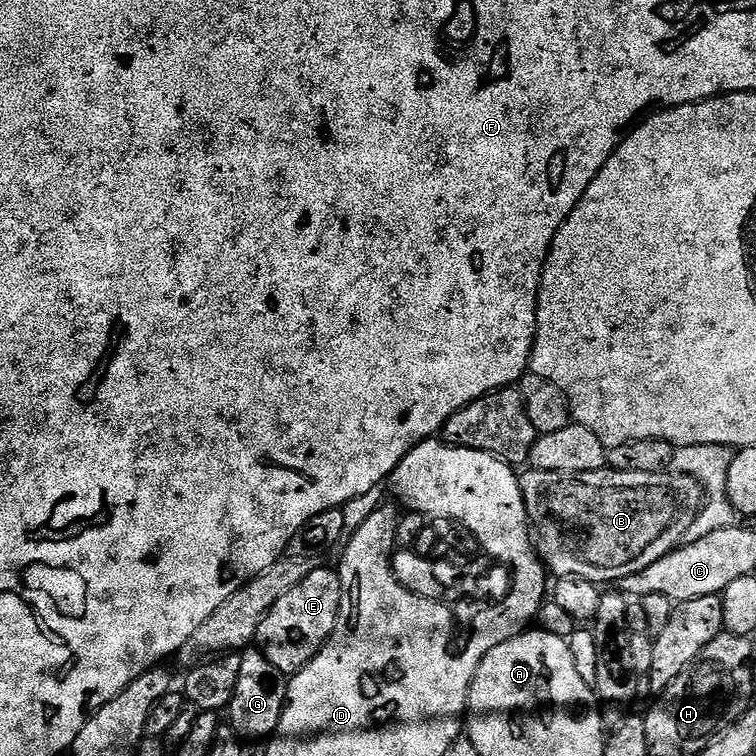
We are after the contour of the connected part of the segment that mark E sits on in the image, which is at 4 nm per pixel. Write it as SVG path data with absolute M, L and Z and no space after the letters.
M313 567L312 572L306 574L306 578L302 578L302 582L298 582L298 586L286 590L286 594L282 594L282 598L278 598L278 602L274 602L274 606L266 614L266 618L262 618L262 626L258 626L258 634L255 638L261 654L270 658L270 662L274 662L274 666L278 666L278 670L282 670L286 674L300 672L320 653L324 648L324 643L332 637L332 631L338 622L341 602L342 582L339 571L335 567Z

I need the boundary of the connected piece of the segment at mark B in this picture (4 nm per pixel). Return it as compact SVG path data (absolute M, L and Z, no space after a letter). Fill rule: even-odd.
M603 468L597 472L587 472L586 474L578 474L571 476L570 474L558 474L557 472L547 472L546 470L528 470L520 476L520 489L522 490L522 498L524 505L528 511L528 523L531 531L534 533L534 543L536 545L536 555L544 562L545 569L553 577L577 576L578 578L586 578L590 582L601 586L608 586L613 582L625 580L630 574L638 574L646 566L650 566L656 561L658 555L665 556L679 548L685 543L690 526L694 526L694 522L700 516L700 509L705 505L705 488L694 477L687 476L685 473L666 471L655 472L654 474L630 474L629 472L618 472L614 468ZM660 540L660 549L655 548L655 544Z

